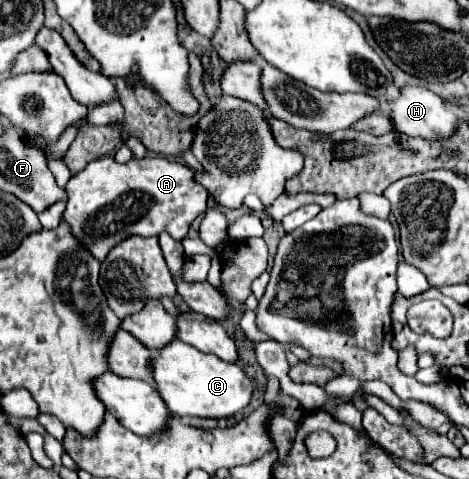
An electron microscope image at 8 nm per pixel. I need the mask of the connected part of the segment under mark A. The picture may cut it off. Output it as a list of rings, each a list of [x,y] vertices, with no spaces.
[[[152,153],[128,163],[116,163],[114,155],[96,159],[70,177],[66,193],[68,205],[62,219],[70,223],[72,233],[100,261],[128,235],[152,237],[166,231],[174,239],[184,239],[190,223],[206,211],[208,199],[206,189],[194,183],[194,171],[188,165]]]

